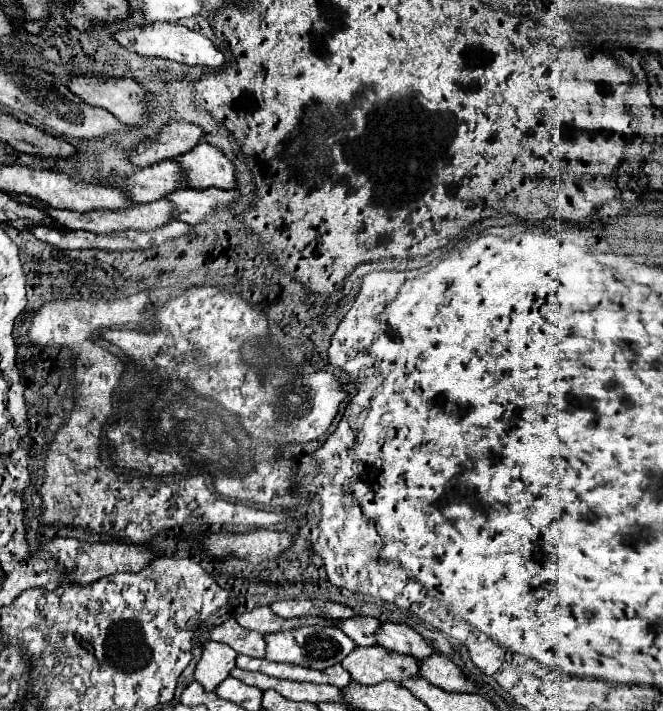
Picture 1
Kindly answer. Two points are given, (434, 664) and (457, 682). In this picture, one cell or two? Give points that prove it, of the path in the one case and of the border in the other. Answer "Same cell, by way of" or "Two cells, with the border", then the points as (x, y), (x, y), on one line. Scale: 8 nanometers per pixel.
Same cell, by way of (453, 671)

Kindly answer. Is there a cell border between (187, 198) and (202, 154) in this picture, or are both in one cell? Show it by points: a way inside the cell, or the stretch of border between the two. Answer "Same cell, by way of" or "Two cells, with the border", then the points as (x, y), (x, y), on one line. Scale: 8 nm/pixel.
Two cells, with the border (184, 188), (191, 188), (196, 190), (203, 190), (204, 188), (209, 187), (216, 187), (224, 190), (235, 188)

